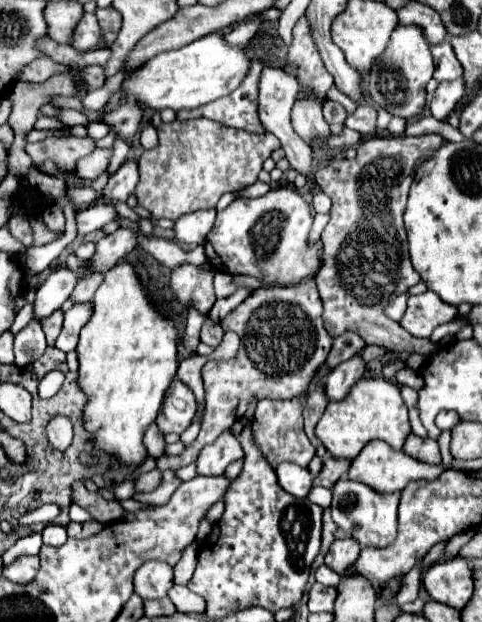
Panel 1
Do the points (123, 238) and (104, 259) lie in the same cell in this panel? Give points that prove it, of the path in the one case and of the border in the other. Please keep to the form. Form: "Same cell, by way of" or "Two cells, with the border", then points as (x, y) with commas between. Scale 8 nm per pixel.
Same cell, by way of (113, 249)

